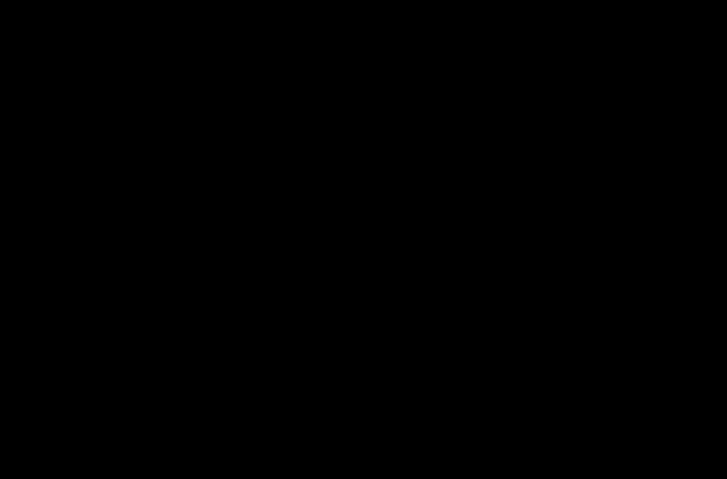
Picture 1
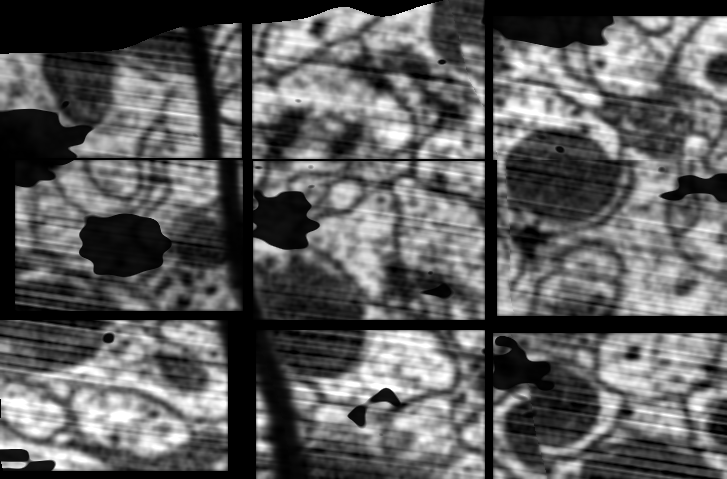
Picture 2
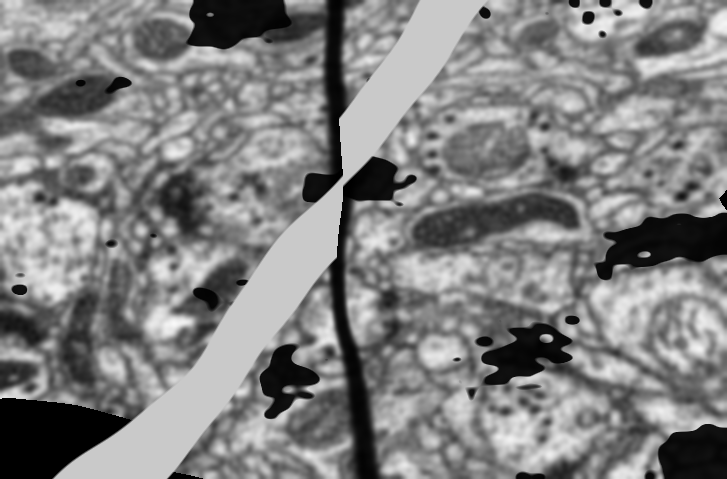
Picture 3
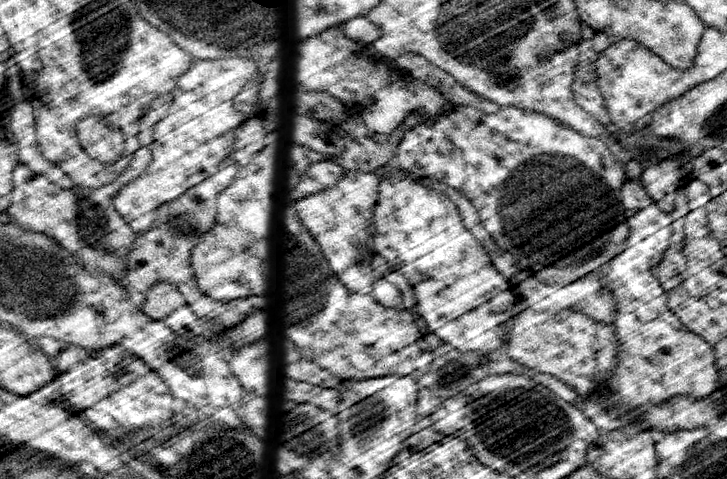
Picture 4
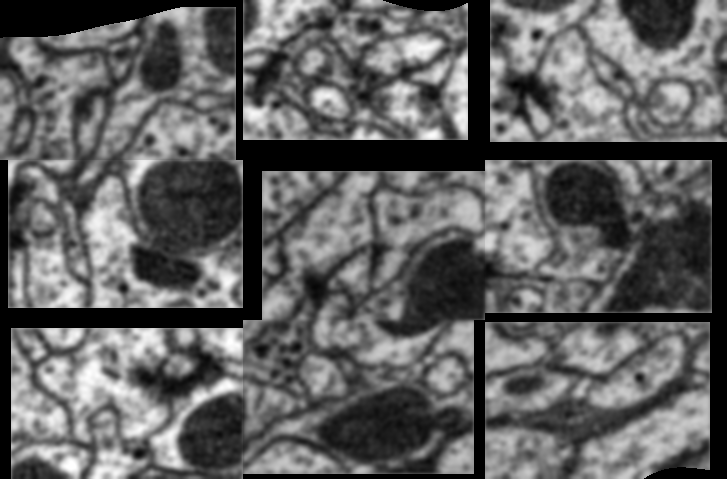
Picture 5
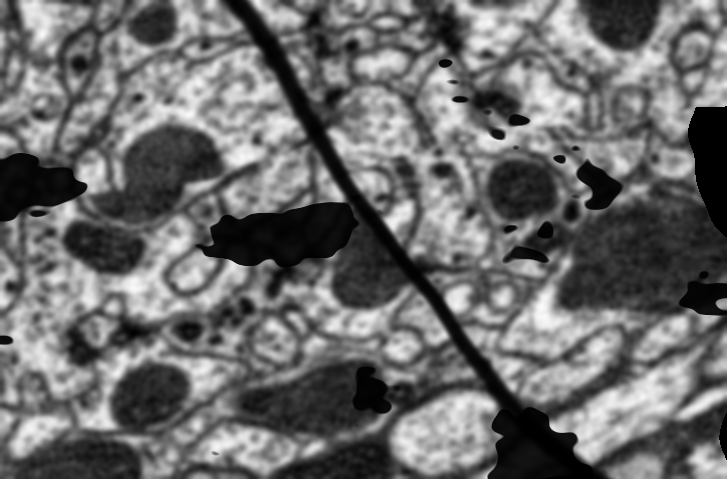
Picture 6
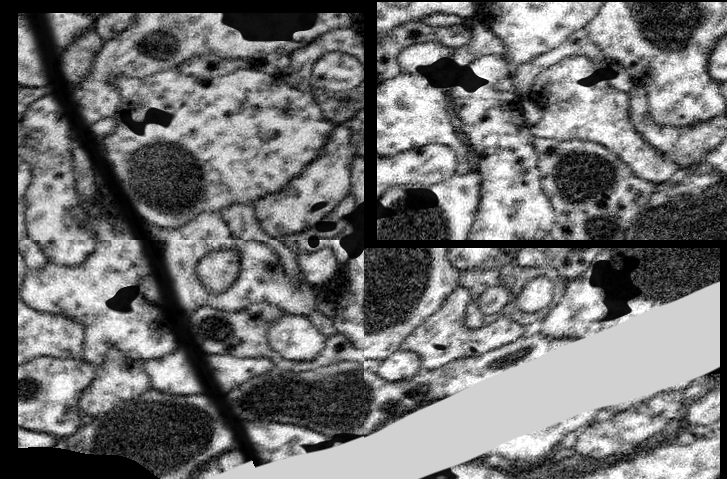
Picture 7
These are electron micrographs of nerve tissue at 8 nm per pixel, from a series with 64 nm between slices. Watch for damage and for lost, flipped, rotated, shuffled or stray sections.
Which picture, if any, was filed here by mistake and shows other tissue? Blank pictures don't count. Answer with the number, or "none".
3

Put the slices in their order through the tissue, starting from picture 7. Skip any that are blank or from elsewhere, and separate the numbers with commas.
7, 6, 5, 2, 4

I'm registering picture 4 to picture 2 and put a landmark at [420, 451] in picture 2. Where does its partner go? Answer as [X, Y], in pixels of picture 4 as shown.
[382, 426]

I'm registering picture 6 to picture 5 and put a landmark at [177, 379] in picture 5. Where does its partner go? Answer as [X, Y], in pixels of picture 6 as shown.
[106, 342]

